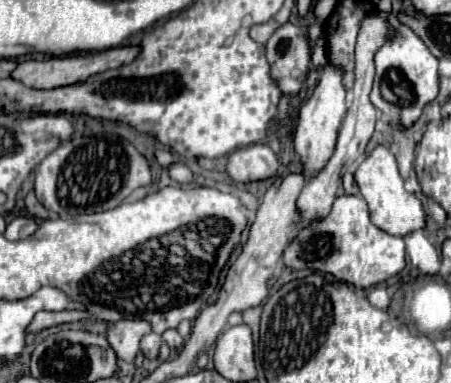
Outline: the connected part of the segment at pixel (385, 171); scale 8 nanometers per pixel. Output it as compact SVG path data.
M377 146L369 154L369 158L357 166L355 180L357 180L357 186L361 190L361 196L367 200L373 224L377 224L381 230L403 238L403 236L407 236L407 234L411 234L415 230L423 230L425 228L427 214L423 210L423 204L415 194L405 190L403 178L401 178L399 170L397 170L395 156L391 154L389 148Z

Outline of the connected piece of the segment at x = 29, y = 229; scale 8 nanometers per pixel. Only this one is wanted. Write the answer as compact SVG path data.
M15 218L7 224L7 230L5 230L5 238L7 240L21 240L21 238L27 238L31 236L33 232L37 230L37 222L33 218Z

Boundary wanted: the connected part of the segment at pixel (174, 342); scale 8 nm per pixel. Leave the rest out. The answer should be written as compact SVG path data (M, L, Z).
M169 328L163 332L163 340L171 346L171 350L179 350L183 346L183 338L175 328Z

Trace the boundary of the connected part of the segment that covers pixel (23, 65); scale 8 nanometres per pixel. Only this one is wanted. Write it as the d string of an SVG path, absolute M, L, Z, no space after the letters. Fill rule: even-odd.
M111 48L111 50L105 50L105 52L91 52L91 54L65 56L65 58L25 60L25 62L19 62L19 66L13 70L11 78L23 82L27 88L53 90L53 88L61 88L61 86L85 82L93 74L99 74L99 72L105 72L105 70L111 70L111 68L119 68L123 64L129 64L131 60L135 60L137 52L139 52L139 48Z

